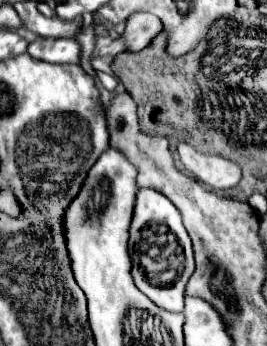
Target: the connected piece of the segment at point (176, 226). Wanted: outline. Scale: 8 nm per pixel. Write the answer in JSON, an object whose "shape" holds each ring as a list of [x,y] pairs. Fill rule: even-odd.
{"shape":[[[140,188],[134,208],[134,220],[130,228],[130,254],[132,254],[132,278],[140,290],[160,308],[170,312],[182,312],[184,308],[184,288],[194,272],[192,242],[182,224],[176,206],[160,192],[152,188]],[[142,252],[168,252],[168,270],[158,270],[154,266],[144,266]]]}

